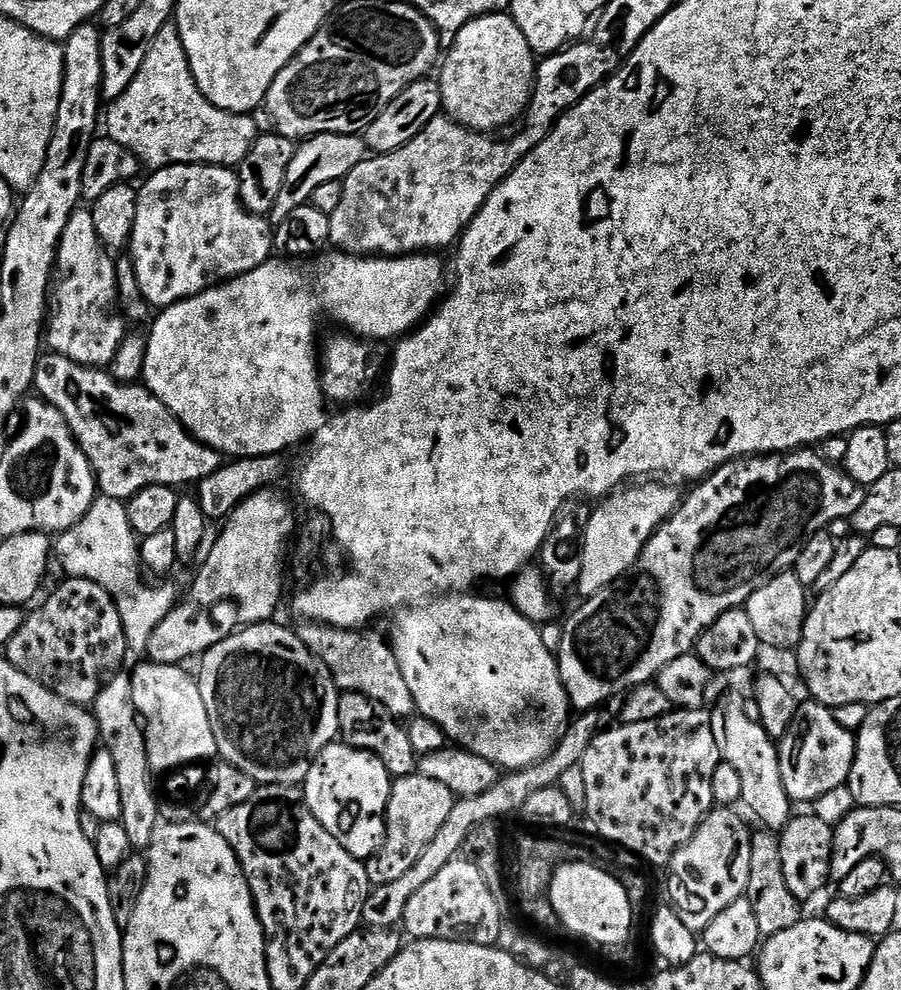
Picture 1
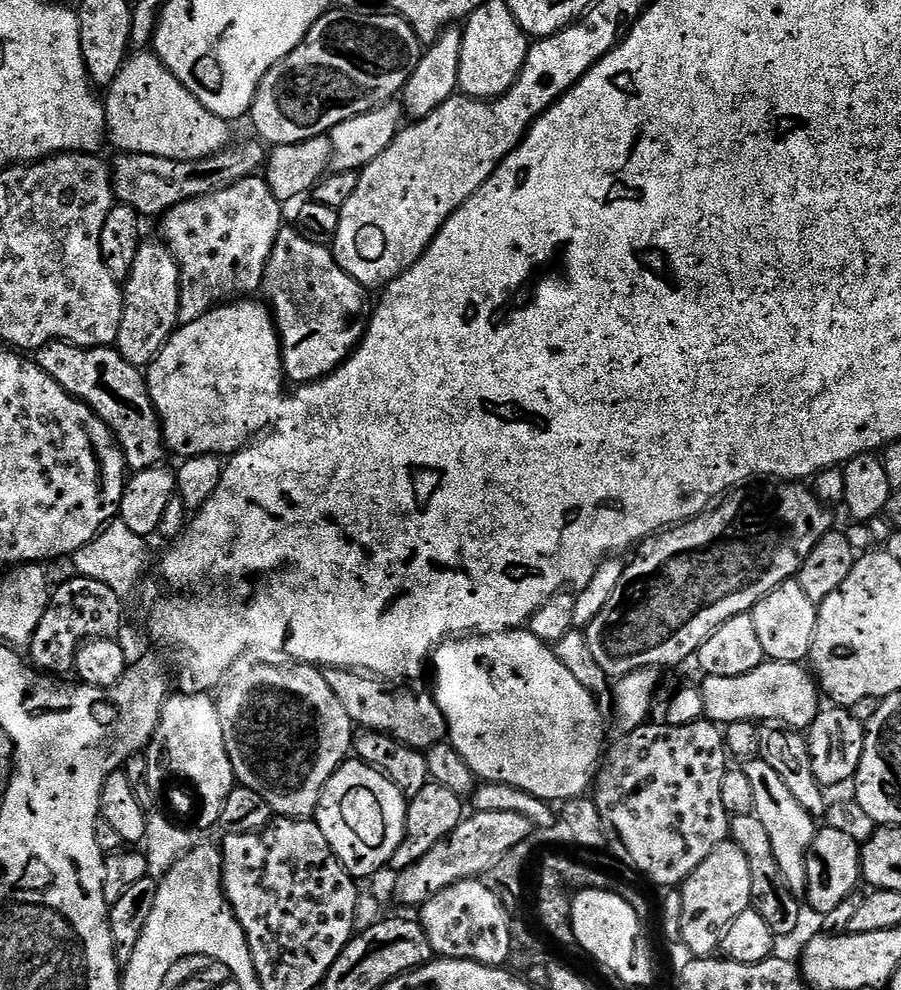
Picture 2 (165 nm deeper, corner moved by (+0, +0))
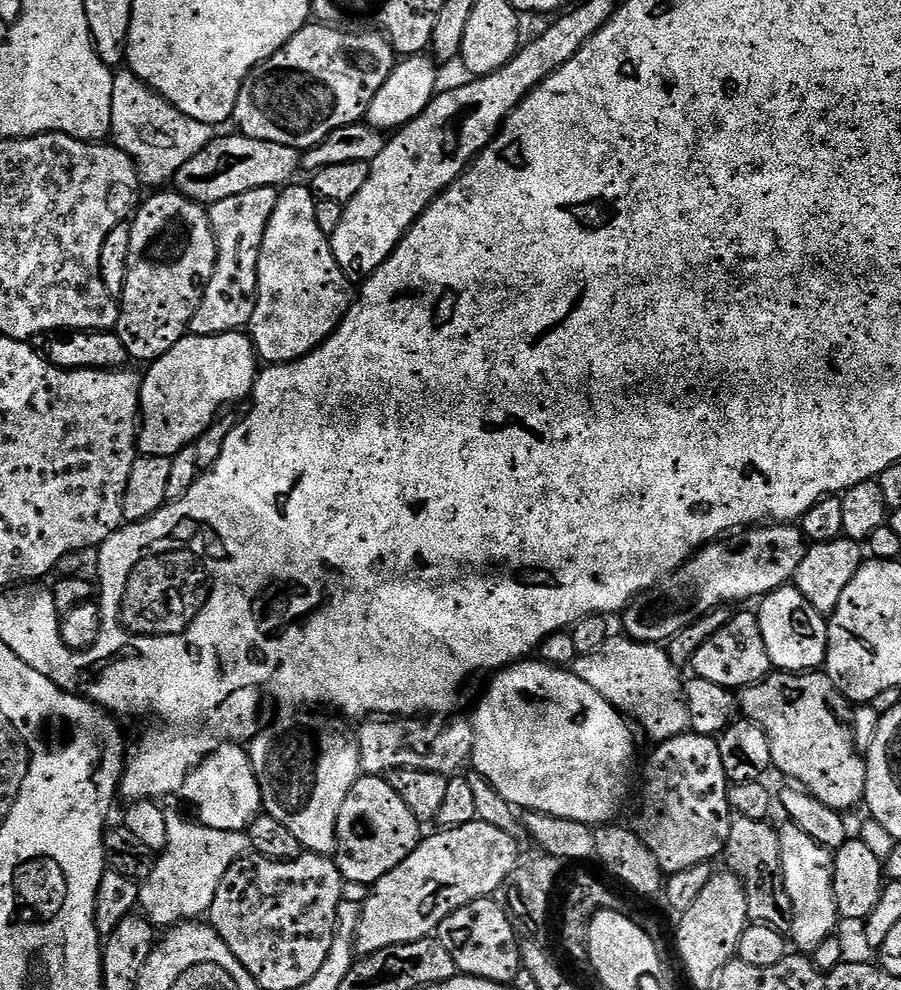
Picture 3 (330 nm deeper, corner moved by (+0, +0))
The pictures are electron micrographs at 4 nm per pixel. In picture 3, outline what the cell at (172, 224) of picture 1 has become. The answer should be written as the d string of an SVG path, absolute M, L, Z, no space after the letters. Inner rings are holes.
M259 188L258 190L246 190L246 194L234 194L234 198L222 198L222 202L208 208L208 217L216 239L216 265L204 291L202 302L189 324L188 332L191 335L217 336L247 329L248 324L252 321L258 294L258 254L262 250L262 238L266 234L270 214L274 214L274 206L278 206L279 201L280 192L277 189Z

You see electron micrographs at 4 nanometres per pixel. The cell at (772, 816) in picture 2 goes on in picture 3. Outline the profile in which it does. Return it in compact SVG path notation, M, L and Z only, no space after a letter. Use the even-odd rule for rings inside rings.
M791 822L779 825L780 845L782 846L782 874L786 882L786 894L790 894L792 903L792 931L790 940L796 944L801 953L812 954L828 937L837 930L838 913L834 902L834 886L832 885L833 849L818 846L810 834L798 830Z

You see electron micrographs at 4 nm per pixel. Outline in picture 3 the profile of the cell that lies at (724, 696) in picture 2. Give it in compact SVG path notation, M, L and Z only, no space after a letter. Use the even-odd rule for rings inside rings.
M773 671L771 674L759 680L757 684L751 684L750 687L743 689L738 696L738 708L747 719L754 721L762 726L762 730L766 730L766 734L770 738L770 754L772 755L773 769L784 776L789 776L789 781L795 782L797 785L803 786L806 791L814 798L818 798L818 802L822 802L826 806L837 810L845 810L844 808L852 808L857 803L863 801L864 791L866 790L866 760L863 755L858 754L856 747L856 734L854 731L854 712L850 707L849 701L841 696L838 689L834 686L834 682L823 671L815 672L782 672Z

